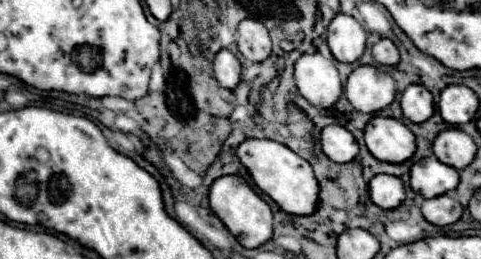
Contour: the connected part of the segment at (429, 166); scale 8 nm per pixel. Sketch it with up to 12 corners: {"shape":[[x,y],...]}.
{"shape":[[434,155],[412,165],[410,185],[424,199],[458,187],[458,171]]}

